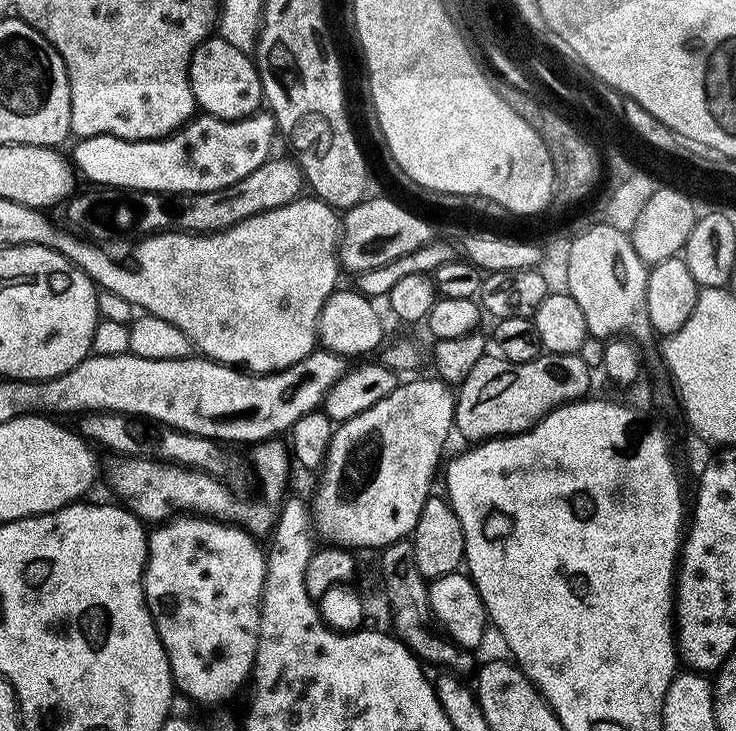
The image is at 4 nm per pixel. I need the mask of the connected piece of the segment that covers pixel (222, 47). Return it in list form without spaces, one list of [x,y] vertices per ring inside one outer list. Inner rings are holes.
[[[219,36],[206,40],[195,52],[191,62],[191,88],[197,107],[205,115],[224,121],[248,120],[257,115],[265,103],[264,87],[255,61]]]

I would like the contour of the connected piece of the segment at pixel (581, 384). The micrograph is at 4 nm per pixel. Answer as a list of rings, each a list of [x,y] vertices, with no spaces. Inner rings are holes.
[[[489,354],[474,366],[470,378],[466,378],[464,384],[459,385],[458,399],[456,401],[455,431],[460,432],[468,442],[483,442],[486,440],[502,440],[505,436],[521,436],[523,432],[529,432],[531,428],[537,428],[552,412],[559,408],[565,408],[567,404],[577,404],[585,399],[592,388],[594,372],[590,366],[586,366],[579,354],[572,356],[558,356],[544,354],[539,359],[515,364],[499,355]]]

